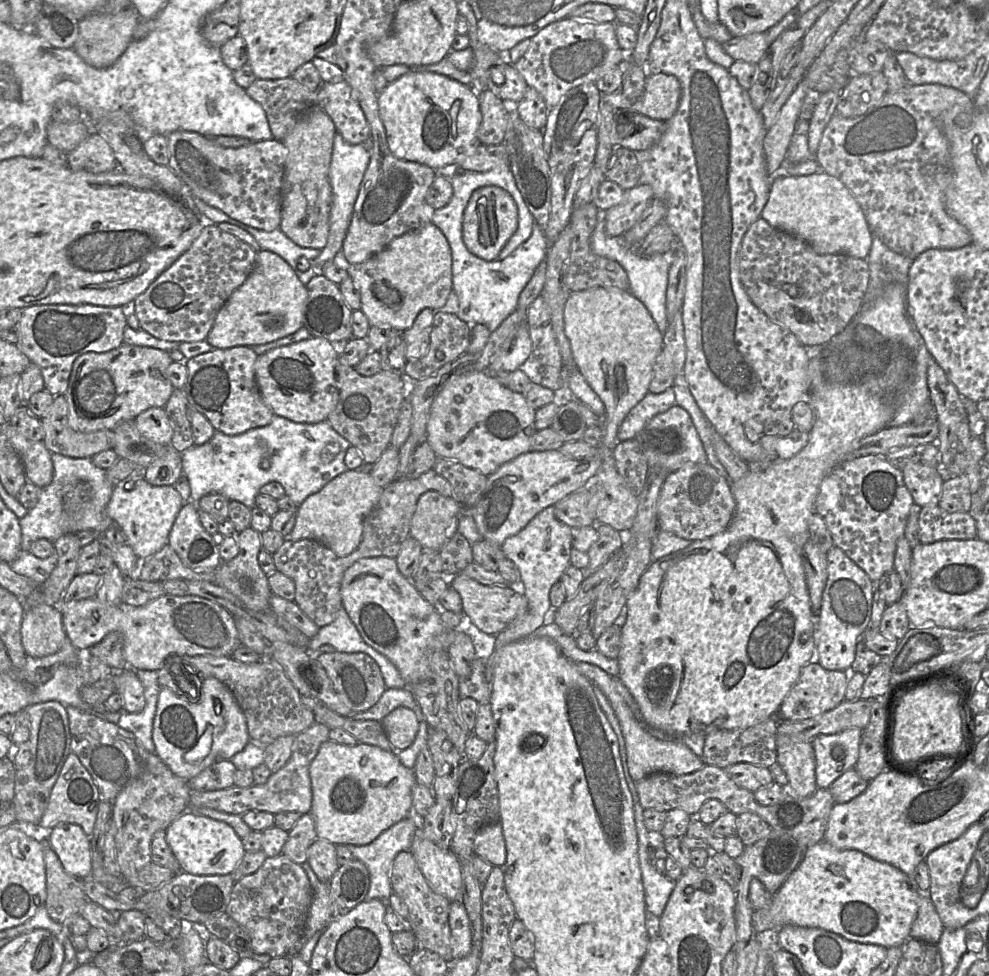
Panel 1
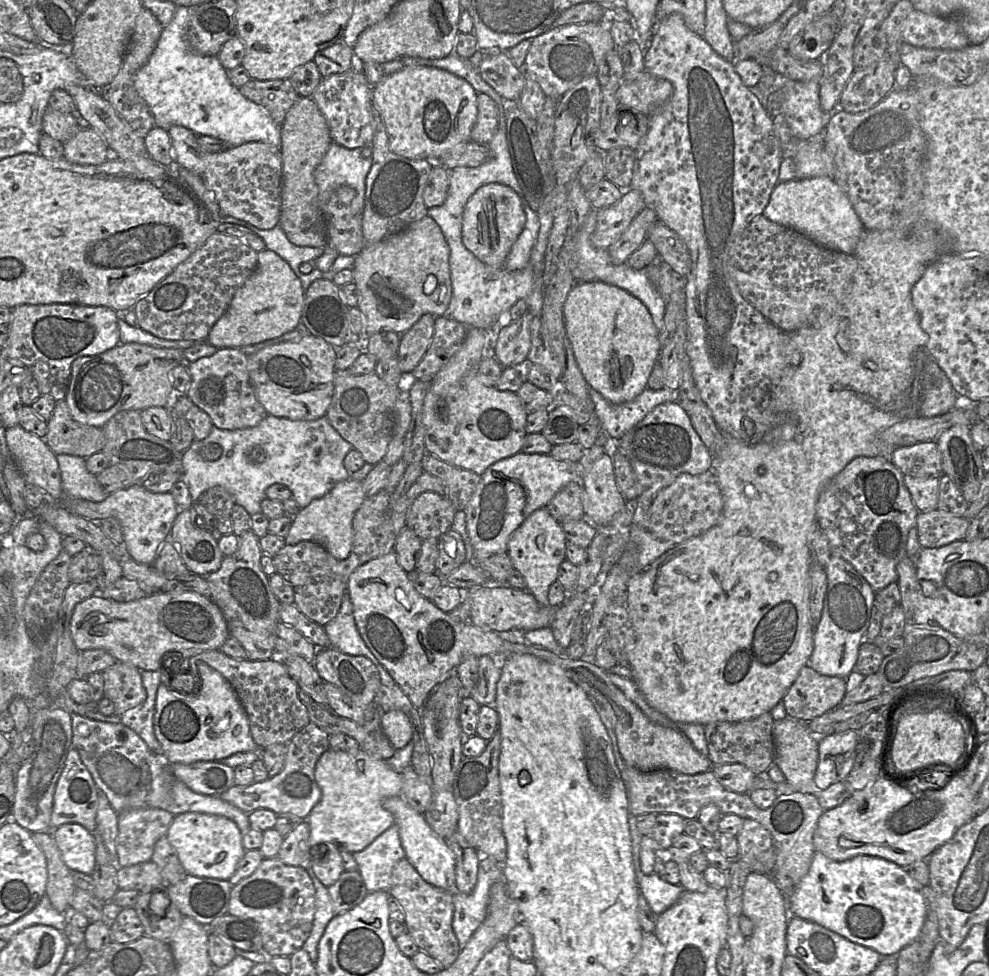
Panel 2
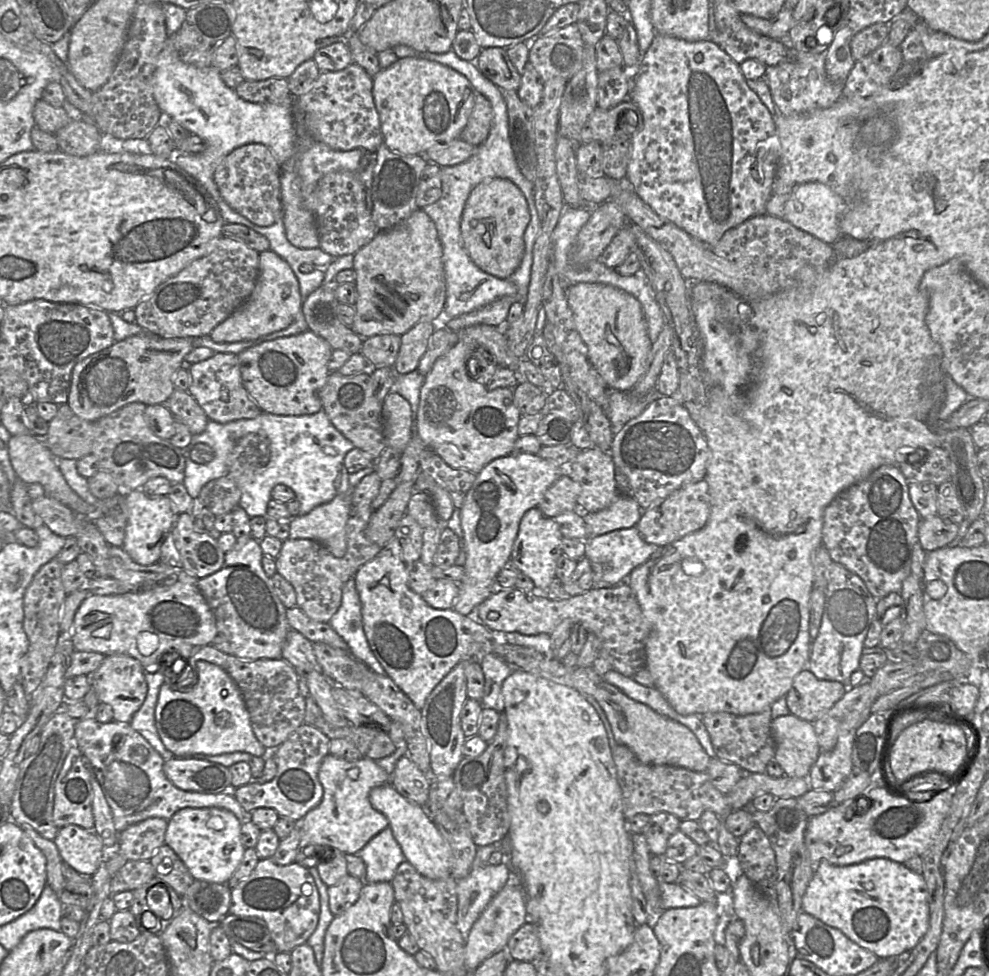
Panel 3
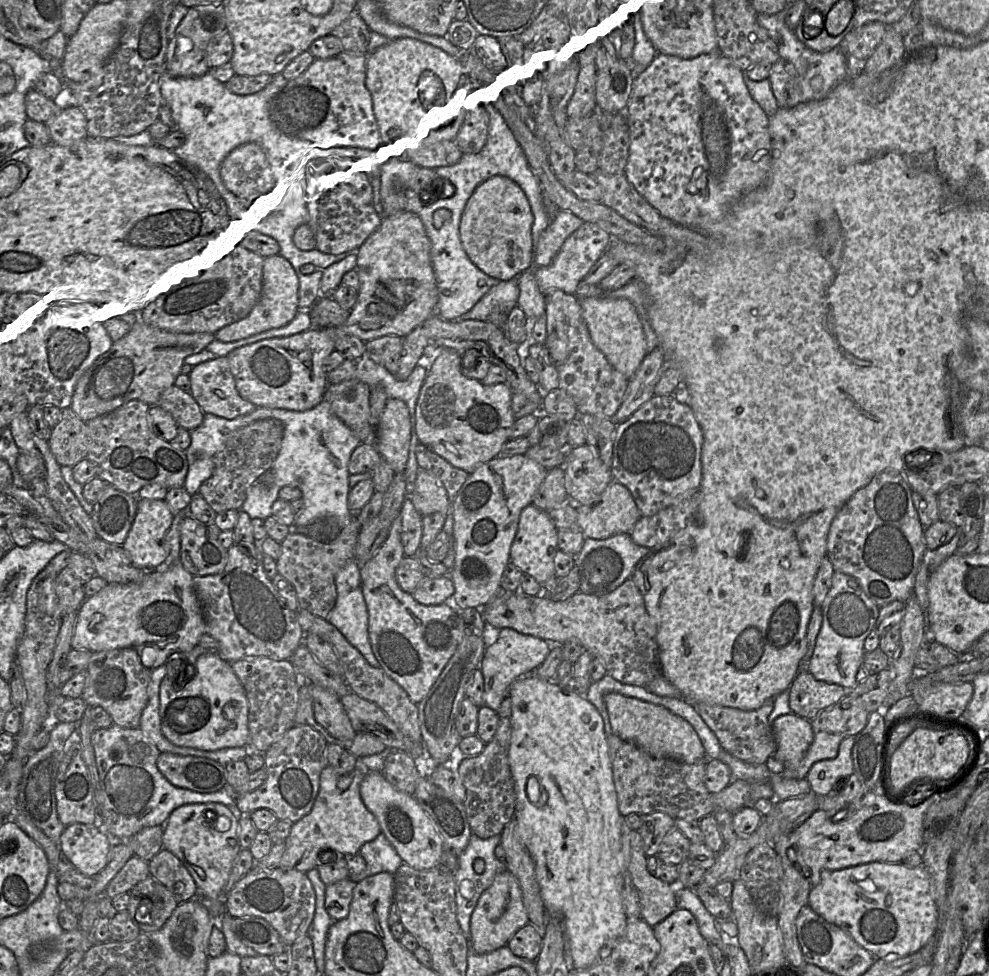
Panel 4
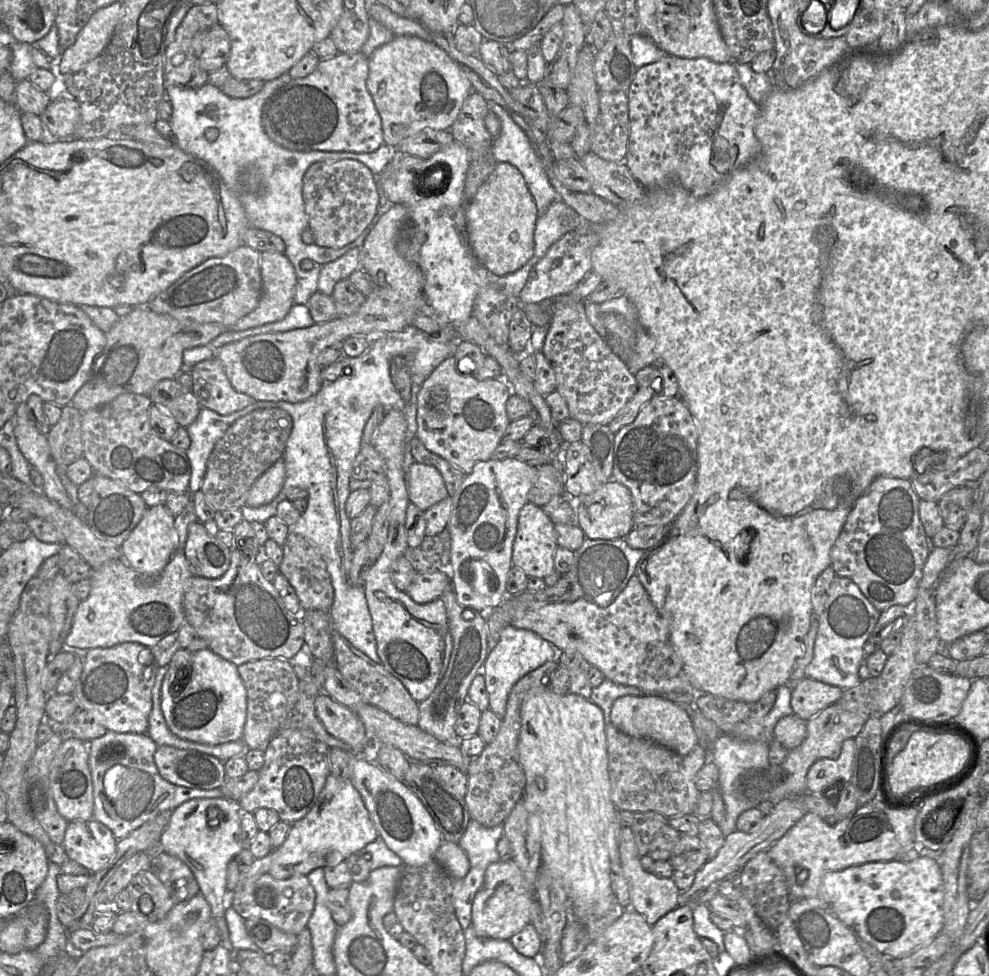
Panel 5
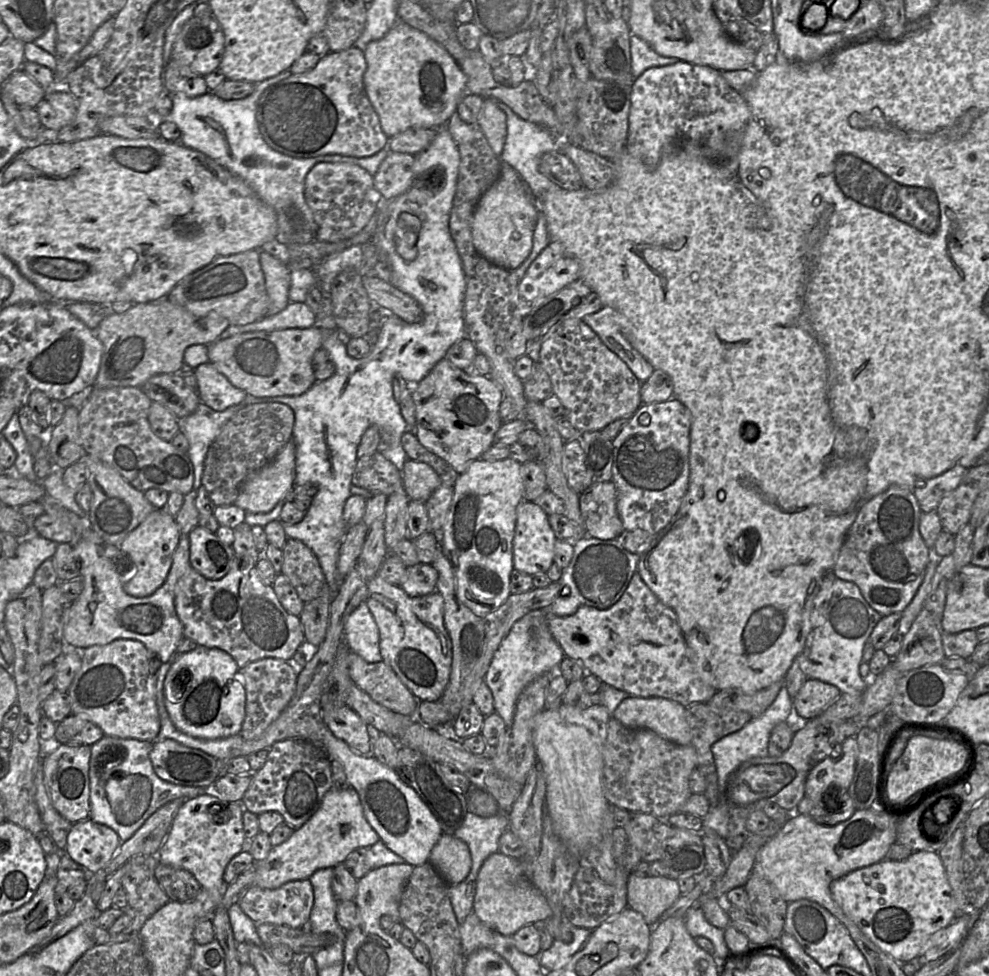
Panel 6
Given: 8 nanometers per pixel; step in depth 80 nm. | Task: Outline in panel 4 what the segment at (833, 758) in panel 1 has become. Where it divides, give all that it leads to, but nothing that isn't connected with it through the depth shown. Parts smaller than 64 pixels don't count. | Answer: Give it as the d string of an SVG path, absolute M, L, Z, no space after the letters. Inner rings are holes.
M855 736L844 738L834 759L819 760L811 766L806 779L812 793L817 796L828 795L853 773L854 739Z

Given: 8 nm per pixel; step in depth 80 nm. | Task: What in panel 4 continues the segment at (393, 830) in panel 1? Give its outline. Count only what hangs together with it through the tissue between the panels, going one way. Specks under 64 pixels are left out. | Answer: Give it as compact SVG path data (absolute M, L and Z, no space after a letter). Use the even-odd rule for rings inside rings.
M380 833L374 840L365 843L359 853L366 861L370 875L380 872L395 874L404 863L383 833Z

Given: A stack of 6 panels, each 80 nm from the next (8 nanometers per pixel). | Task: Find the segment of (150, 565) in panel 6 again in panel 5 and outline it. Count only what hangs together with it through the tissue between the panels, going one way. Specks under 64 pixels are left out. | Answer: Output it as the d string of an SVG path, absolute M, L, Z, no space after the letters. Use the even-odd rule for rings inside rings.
M166 505L147 507L139 523L122 543L120 550L125 562L143 575L145 579L157 577L177 550L178 535L174 527L174 516Z

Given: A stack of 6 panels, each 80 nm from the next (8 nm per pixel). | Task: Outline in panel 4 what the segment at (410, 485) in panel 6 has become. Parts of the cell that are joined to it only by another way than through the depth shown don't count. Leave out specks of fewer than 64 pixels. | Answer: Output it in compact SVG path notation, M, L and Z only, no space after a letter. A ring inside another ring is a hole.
M423 469L417 472L414 490L409 498L422 516L435 512L447 515L451 510L451 502L443 484Z

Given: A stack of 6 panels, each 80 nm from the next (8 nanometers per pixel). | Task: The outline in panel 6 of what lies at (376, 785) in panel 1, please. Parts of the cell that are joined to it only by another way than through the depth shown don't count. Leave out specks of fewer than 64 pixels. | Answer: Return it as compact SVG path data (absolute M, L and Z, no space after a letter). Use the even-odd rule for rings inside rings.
M352 787L345 790L331 788L324 796L318 810L282 844L272 847L268 856L255 861L254 886L276 889L283 884L309 879L322 868L343 864L347 856L358 848L368 848L380 838L366 820L358 793Z

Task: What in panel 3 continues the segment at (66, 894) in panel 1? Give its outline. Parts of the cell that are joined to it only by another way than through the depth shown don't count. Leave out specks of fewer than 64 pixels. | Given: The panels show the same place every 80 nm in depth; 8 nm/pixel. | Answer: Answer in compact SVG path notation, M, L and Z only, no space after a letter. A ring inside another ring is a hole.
M30 826L23 827L25 833L33 840L35 845L43 852L47 860L47 884L58 894L65 886L66 879L63 875L63 859L53 840L49 840L39 834Z

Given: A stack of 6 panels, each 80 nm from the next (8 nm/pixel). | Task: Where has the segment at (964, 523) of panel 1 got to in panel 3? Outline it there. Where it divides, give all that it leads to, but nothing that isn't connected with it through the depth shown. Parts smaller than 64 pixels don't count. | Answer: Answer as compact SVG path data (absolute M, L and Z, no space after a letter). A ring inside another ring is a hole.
M934 515L920 518L918 542L925 552L934 551L948 546L957 536L959 525Z

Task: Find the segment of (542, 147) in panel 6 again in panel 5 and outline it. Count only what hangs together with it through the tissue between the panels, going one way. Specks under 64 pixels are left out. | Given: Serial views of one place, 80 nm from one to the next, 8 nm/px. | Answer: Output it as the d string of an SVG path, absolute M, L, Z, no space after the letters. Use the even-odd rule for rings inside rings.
M488 103L488 110L492 111L501 122L500 134L493 139L491 144L491 152L495 161L497 163L509 163L520 171L535 202L538 216L540 214L543 215L557 198L557 194L548 179L543 162L535 152L525 132L513 121L511 115L504 108L496 103Z

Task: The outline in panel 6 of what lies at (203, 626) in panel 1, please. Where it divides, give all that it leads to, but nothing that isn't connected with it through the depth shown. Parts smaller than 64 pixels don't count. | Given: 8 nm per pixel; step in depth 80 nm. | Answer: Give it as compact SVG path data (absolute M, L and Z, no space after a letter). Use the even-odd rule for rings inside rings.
M88 528L72 544L80 559L83 590L67 611L63 633L66 648L85 649L93 645L106 645L117 639L132 639L143 643L162 663L171 661L184 638L174 599L178 580L191 568L188 534L180 534L165 582L152 595L142 598L128 595L123 589L123 585L136 575L137 567L130 561L123 564L120 560L100 558L97 549L101 546L97 544L104 543L94 530Z

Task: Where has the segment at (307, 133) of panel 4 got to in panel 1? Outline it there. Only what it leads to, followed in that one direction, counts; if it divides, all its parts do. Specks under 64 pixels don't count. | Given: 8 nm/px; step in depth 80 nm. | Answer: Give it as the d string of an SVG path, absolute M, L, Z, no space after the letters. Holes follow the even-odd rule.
M344 79L322 83L317 90L317 105L330 117L336 132L346 142L361 144L370 137L364 113Z

